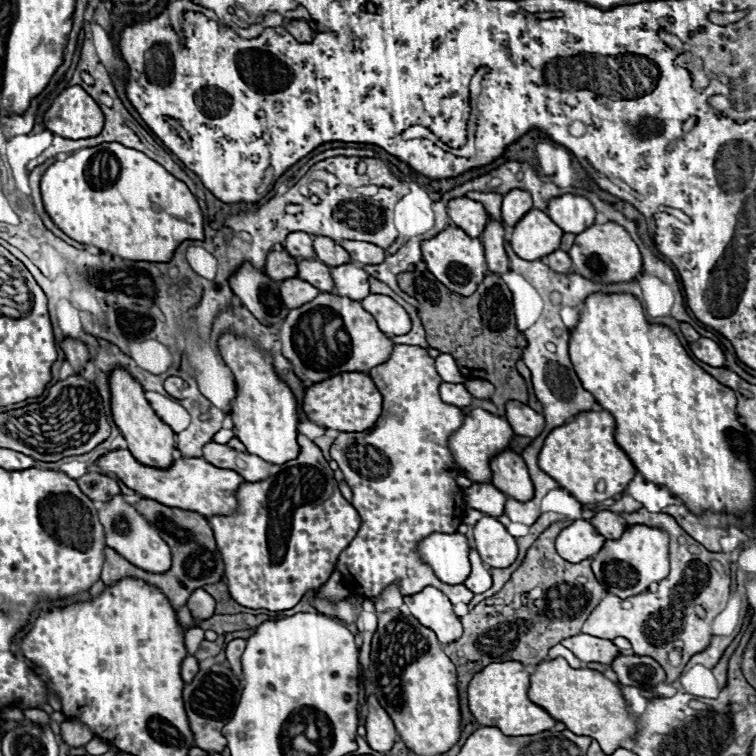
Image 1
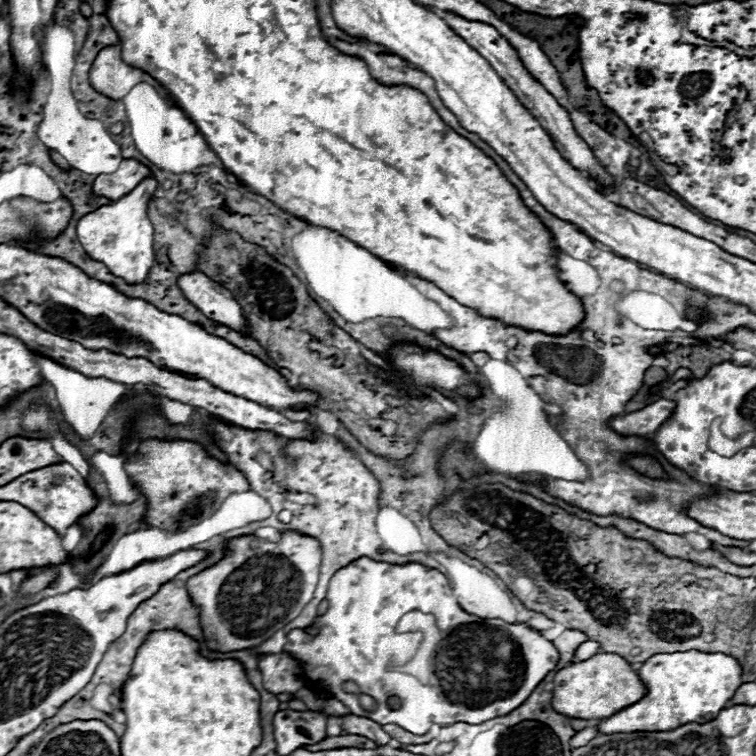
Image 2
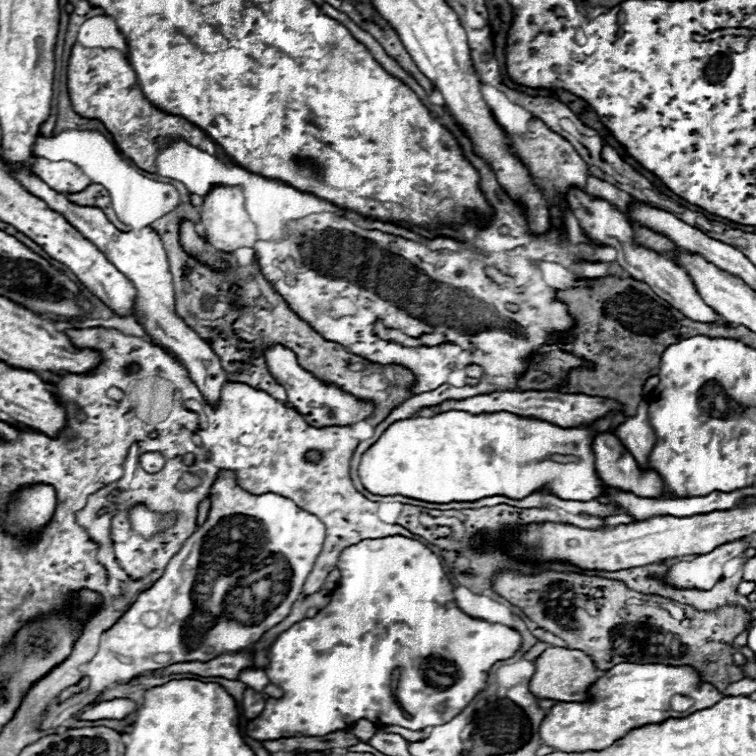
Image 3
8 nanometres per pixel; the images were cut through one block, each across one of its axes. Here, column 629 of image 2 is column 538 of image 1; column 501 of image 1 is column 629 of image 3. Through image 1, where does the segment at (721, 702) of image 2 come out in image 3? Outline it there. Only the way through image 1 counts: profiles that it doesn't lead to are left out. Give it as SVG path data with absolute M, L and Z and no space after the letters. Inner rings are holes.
M622 662L606 670L590 688L588 702L556 702L544 716L538 728L540 742L558 752L588 752L604 750L622 738L628 730L644 724L658 724L666 718L684 718L696 710L704 710L722 700L722 694L708 682L698 684L698 674L688 666L666 664L634 664ZM676 694L688 696L694 704L684 710L672 710L670 702Z

